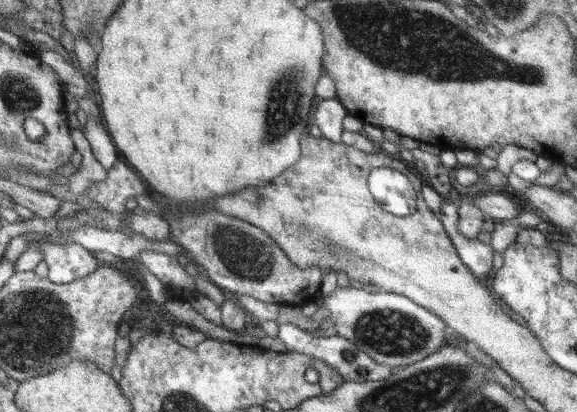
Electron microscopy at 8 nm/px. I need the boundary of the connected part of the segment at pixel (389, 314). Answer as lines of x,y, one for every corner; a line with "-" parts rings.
337,287
325,295
323,307
333,321
337,335
354,341
357,348
373,357
379,364
398,367
424,360
447,344
449,326
435,312
423,308
410,297
399,293
371,292
366,287

